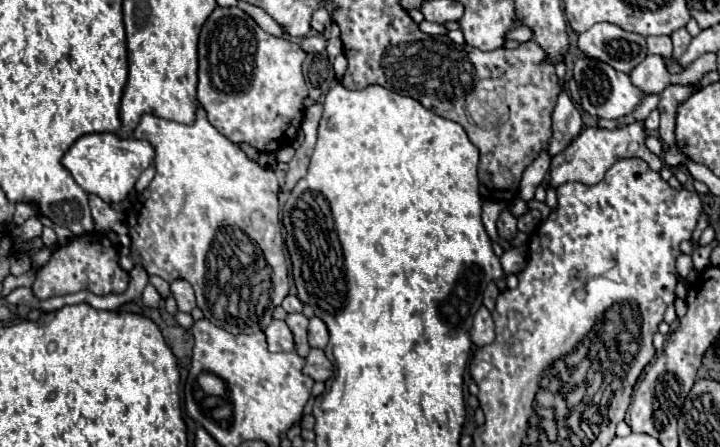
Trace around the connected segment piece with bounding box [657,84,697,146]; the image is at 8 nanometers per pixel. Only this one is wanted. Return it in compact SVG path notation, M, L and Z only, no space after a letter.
M669 84L659 96L659 114L661 114L661 126L659 126L659 134L661 140L667 146L675 146L675 110L677 104L681 104L683 100L687 100L693 92L697 90L697 86L681 86L681 84Z

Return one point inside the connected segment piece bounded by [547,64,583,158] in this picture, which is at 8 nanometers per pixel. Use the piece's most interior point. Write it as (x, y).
(567, 123)

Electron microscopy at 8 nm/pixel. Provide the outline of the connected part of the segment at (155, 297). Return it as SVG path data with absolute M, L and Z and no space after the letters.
M147 284L147 286L145 286L145 290L143 290L143 302L145 302L145 306L149 306L149 308L155 308L155 306L161 302L161 294L155 290L153 284Z

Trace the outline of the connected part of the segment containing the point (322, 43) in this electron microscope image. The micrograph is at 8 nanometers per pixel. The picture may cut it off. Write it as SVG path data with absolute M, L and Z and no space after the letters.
M311 34L305 38L305 42L301 42L301 48L305 52L321 52L325 50L325 46L327 46L327 38L323 34Z

